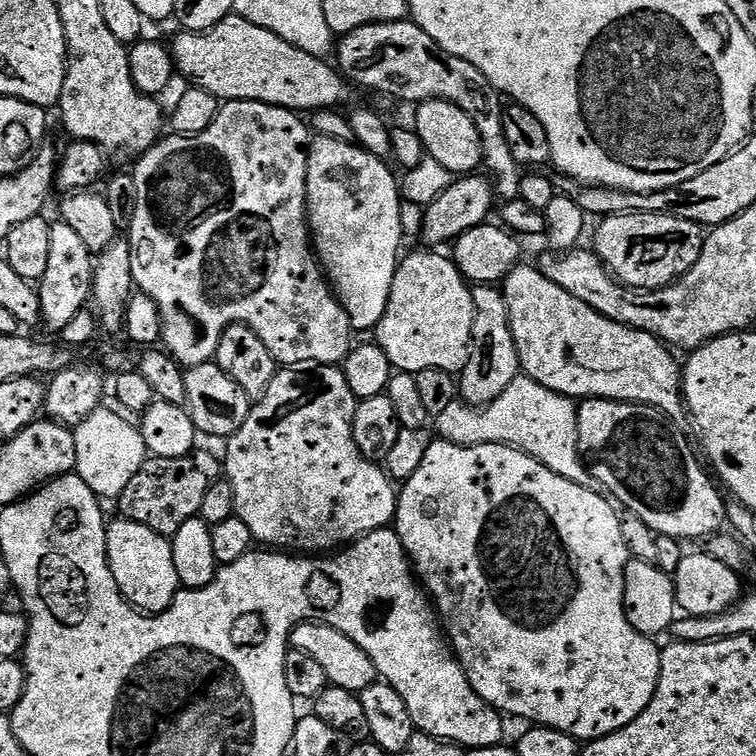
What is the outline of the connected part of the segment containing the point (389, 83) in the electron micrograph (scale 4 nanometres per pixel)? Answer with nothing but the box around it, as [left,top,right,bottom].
[335,18,522,202]

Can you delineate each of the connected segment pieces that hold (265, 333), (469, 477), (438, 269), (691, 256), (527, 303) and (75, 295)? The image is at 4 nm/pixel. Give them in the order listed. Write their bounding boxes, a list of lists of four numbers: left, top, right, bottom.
[[127,100,354,369],[394,438,661,742],[374,250,474,374],[596,212,706,290],[502,262,686,422],[38,219,94,334]]

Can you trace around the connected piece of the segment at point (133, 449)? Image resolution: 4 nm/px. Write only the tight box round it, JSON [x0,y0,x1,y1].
[75,406,150,501]

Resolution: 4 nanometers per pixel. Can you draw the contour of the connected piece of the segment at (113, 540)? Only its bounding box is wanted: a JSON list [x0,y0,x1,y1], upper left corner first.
[108,518,182,613]

